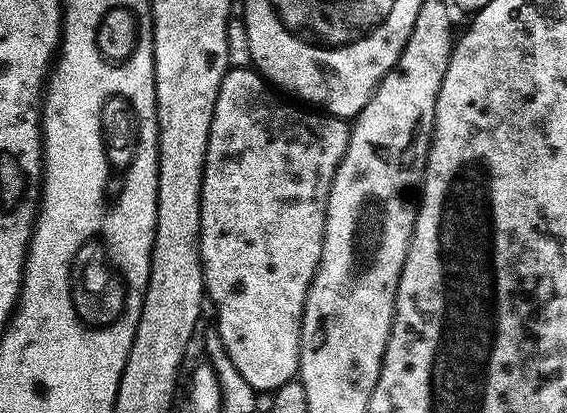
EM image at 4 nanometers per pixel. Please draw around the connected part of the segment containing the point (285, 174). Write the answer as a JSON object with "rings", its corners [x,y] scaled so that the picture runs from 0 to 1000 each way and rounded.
{"rings":[[[406,162],[400,169],[399,182],[392,189],[388,225],[381,235],[381,264],[374,283],[374,312],[363,363],[363,407],[356,431],[353,535],[356,538],[356,666],[363,673],[363,709],[369,731],[377,731],[377,753],[384,760],[381,794],[392,818],[395,847],[400,850],[402,864],[422,896],[423,910],[430,913],[437,932],[448,937],[455,952],[464,952],[464,947],[481,952],[494,932],[501,932],[527,906],[526,867],[533,833],[533,760],[540,746],[540,712],[545,709],[547,685],[552,680],[561,634],[566,630],[580,467],[586,458],[587,431],[593,429],[594,409],[601,400],[601,385],[608,380],[608,366],[614,361],[619,322],[619,300],[612,291],[596,286],[594,278],[563,274],[554,264],[534,264],[503,237],[497,242],[489,235],[497,237],[478,218],[453,169],[441,162]]]}

